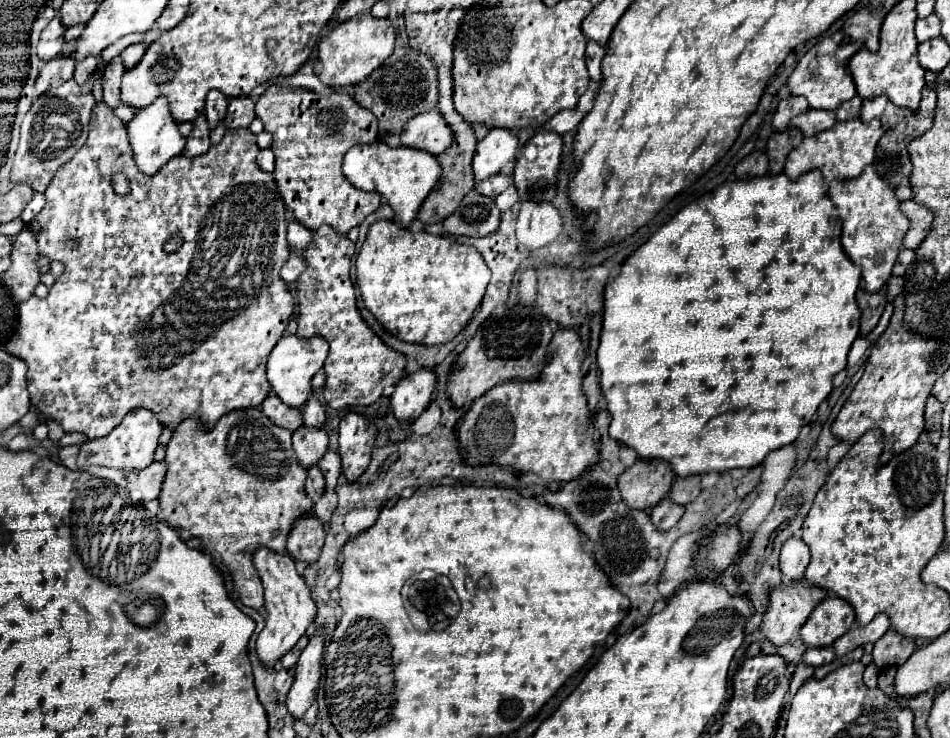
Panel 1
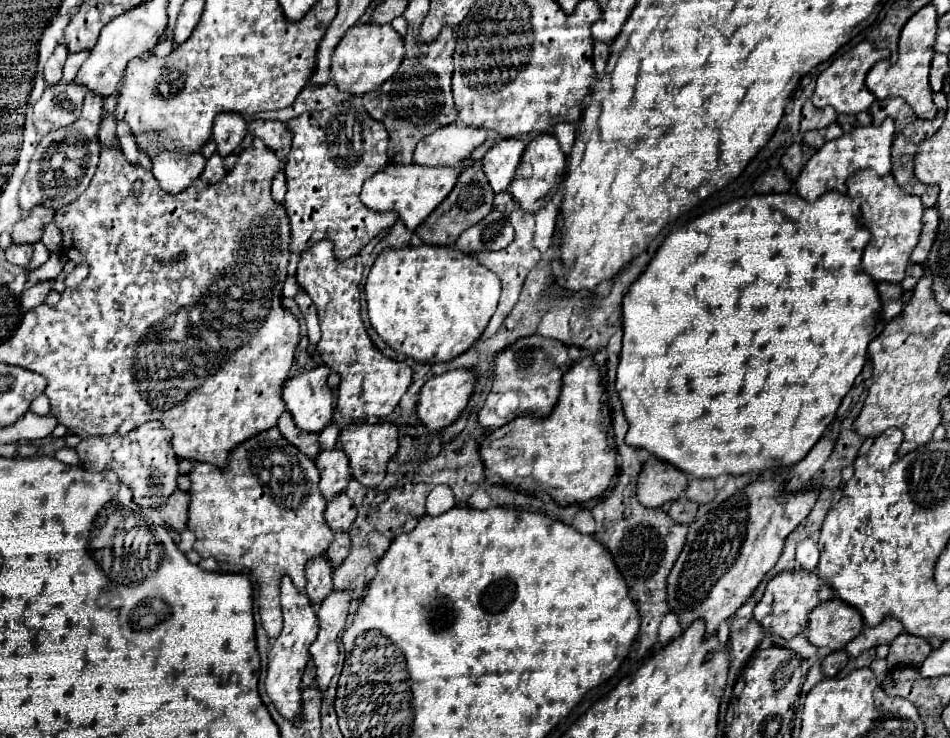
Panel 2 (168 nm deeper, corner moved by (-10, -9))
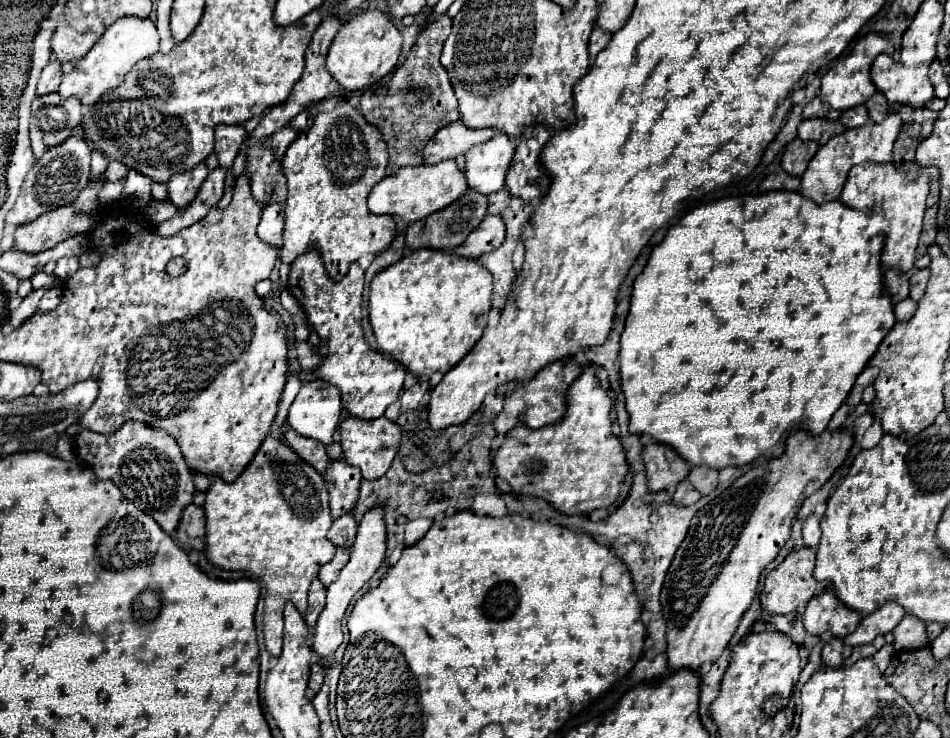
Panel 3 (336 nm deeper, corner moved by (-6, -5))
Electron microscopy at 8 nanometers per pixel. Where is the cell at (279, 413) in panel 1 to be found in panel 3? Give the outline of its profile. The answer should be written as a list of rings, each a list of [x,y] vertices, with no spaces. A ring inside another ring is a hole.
[[[293,429],[285,431],[283,437],[297,451],[297,455],[301,455],[303,461],[313,465],[319,473],[325,471],[325,467],[329,463],[329,457],[325,453],[325,445],[323,443],[317,443],[315,439],[305,439],[303,435],[297,435]]]

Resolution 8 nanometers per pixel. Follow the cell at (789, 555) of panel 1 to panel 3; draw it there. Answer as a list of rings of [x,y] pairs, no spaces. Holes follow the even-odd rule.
[[[809,515],[805,519],[805,525],[803,525],[803,545],[815,549],[819,545],[819,537],[821,537],[819,517],[817,515]]]

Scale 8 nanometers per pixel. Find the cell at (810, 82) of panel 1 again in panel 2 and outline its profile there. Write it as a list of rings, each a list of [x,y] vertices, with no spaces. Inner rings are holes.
[[[864,40],[851,48],[851,51],[845,52],[845,55],[837,57],[819,77],[817,77],[817,87],[815,93],[811,97],[813,105],[823,109],[827,105],[835,107],[837,113],[861,113],[867,111],[871,107],[871,103],[875,101],[875,95],[865,87],[865,75],[879,59],[887,59],[889,51],[885,51],[885,57],[881,57],[881,53],[873,47],[872,42]]]

